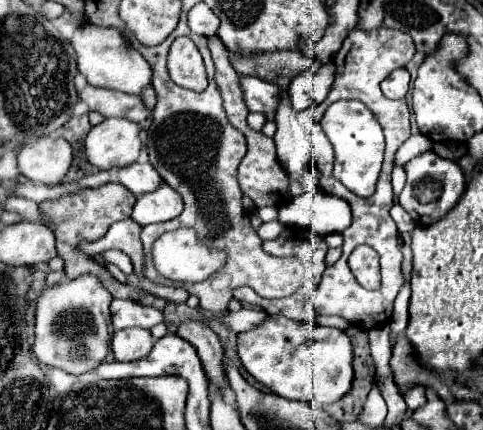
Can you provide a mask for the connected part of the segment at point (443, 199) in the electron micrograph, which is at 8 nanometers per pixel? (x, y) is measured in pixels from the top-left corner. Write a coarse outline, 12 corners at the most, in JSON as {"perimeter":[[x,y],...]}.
{"perimeter":[[434,150],[404,164],[398,202],[416,226],[462,196],[460,166]]}

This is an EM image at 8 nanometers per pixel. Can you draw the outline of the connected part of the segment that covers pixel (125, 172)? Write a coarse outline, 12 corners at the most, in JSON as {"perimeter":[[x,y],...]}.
{"perimeter":[[130,164],[118,180],[134,196],[154,192],[162,178],[152,164]]}

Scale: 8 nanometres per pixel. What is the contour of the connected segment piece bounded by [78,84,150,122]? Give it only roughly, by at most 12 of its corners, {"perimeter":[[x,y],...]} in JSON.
{"perimeter":[[86,86],[78,98],[104,118],[142,122],[138,96]]}

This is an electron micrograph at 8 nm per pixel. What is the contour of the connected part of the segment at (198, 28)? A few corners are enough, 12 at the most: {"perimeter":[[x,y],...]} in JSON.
{"perimeter":[[204,4],[188,14],[194,34],[212,36],[218,32],[218,16]]}

